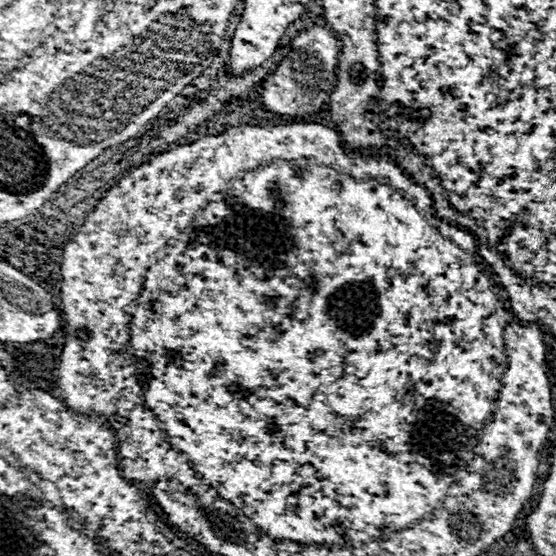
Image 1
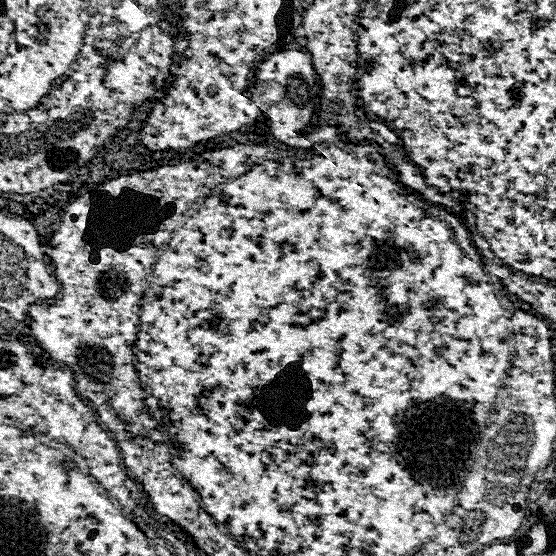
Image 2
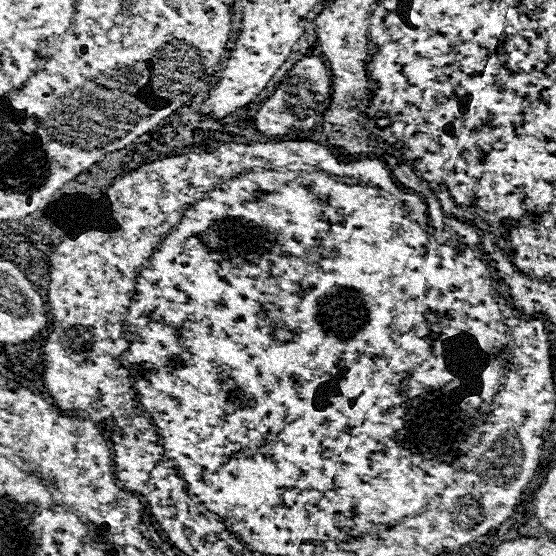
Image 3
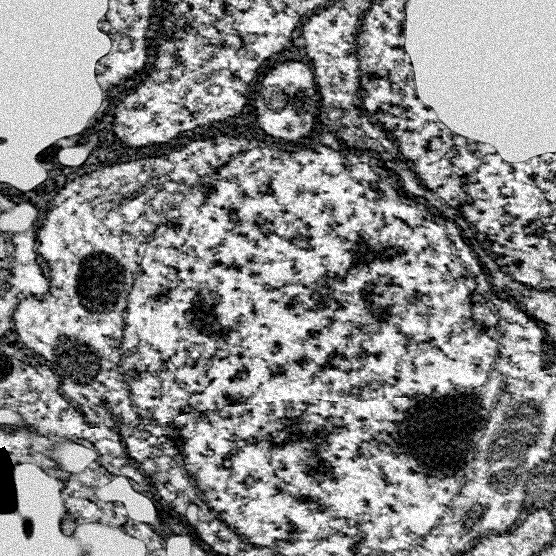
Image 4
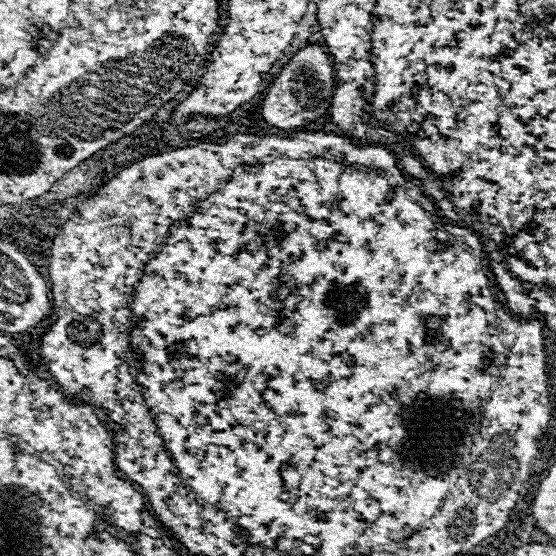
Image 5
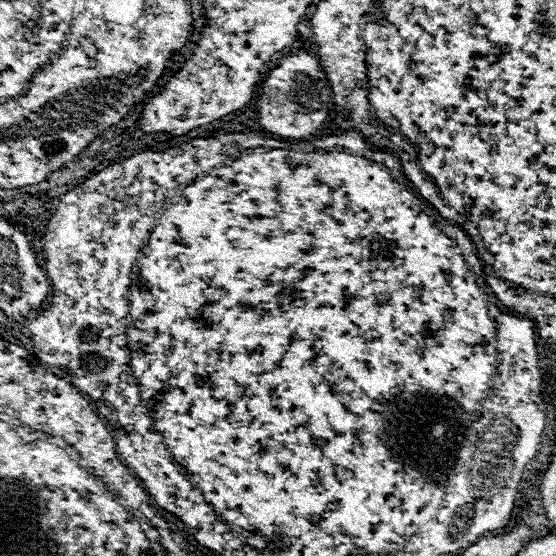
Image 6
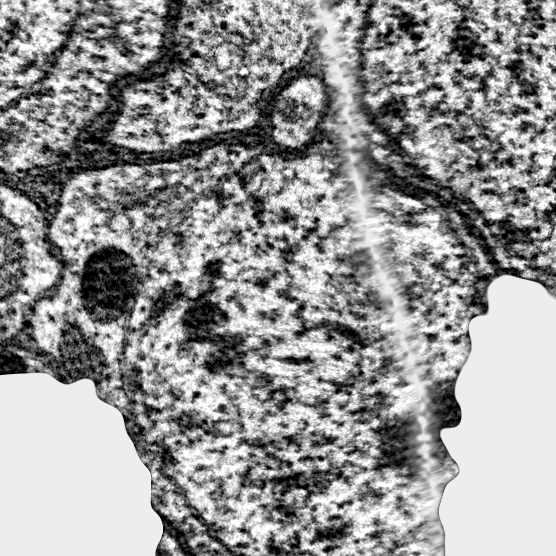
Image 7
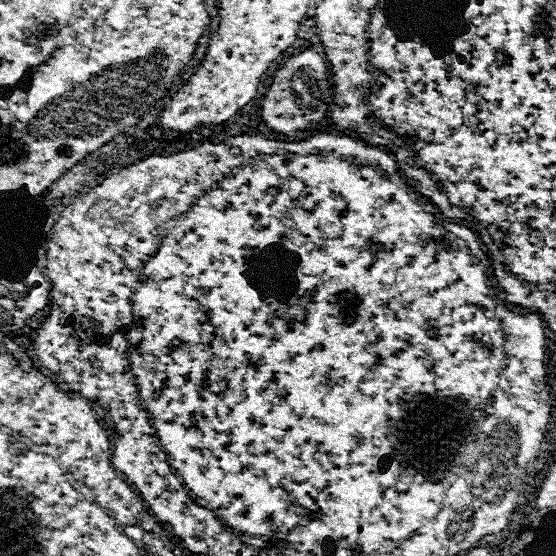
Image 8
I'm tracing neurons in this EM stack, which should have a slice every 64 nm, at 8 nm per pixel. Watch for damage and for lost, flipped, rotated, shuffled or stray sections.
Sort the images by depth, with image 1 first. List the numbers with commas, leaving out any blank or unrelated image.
1, 3, 5, 8, 6, 2, 4, 7

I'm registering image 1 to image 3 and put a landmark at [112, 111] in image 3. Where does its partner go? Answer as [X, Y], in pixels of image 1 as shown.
[106, 102]

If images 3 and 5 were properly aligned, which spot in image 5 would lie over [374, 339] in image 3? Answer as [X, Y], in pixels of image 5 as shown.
[376, 326]

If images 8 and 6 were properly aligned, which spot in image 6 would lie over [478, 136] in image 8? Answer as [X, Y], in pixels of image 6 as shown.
[475, 138]

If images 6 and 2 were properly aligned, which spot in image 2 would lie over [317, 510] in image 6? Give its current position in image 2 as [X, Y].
[322, 515]

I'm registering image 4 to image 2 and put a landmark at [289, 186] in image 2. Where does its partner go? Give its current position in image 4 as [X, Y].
[275, 177]

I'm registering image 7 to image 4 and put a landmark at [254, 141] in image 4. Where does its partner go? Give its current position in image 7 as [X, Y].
[264, 150]

